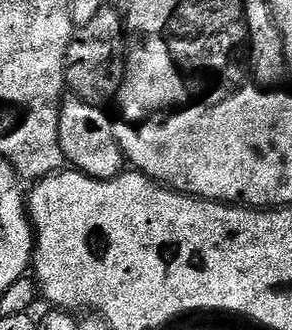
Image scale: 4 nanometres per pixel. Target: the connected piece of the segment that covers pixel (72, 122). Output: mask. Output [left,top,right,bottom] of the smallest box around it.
[59,96,125,182]

